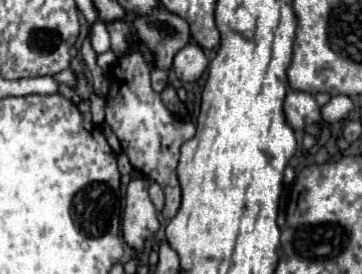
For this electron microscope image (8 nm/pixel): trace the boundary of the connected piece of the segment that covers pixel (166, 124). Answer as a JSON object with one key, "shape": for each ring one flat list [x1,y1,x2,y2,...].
{"shape":[[115,21,107,25,111,35,111,49,117,55,115,67,109,71,109,95,105,105,105,121,111,125,113,133,117,135,121,149,129,157,131,165,147,175,149,179,157,181,165,193,165,205,161,215,165,219,173,219,181,205,181,189,177,181,177,159,179,159,179,147,195,135,195,125,187,121,177,121,169,109,163,105,159,93,151,89,149,73,151,67,147,65,145,57,139,53,139,47,131,43,131,29,123,21]]}

